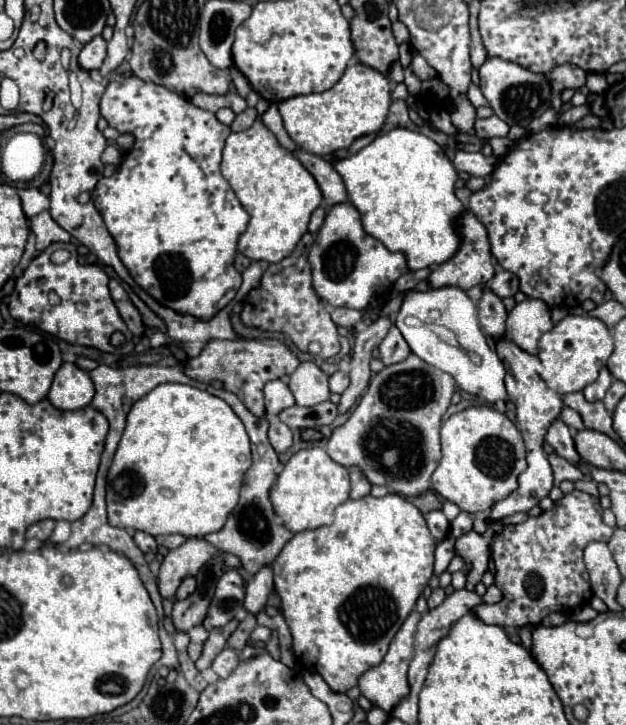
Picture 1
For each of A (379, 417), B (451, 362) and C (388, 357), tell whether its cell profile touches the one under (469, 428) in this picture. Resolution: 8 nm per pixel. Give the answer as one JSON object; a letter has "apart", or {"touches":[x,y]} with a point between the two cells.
{"A":{"touches":[441,455]},"B":{"touches":[490,405]},"C":"apart"}

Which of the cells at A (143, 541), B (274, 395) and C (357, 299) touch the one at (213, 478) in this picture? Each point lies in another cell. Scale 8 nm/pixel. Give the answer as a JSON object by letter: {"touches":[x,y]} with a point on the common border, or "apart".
{"A":{"touches":[148,533]},"B":"apart","C":"apart"}

